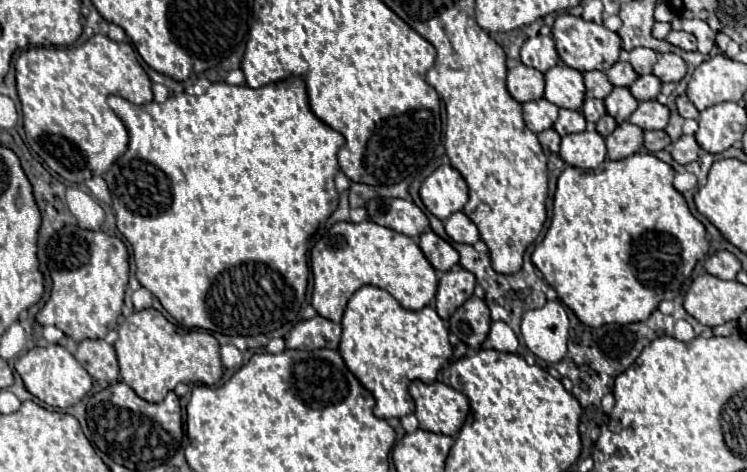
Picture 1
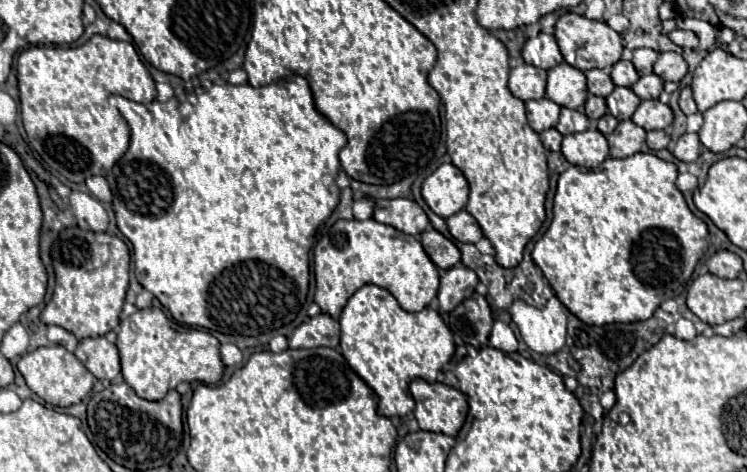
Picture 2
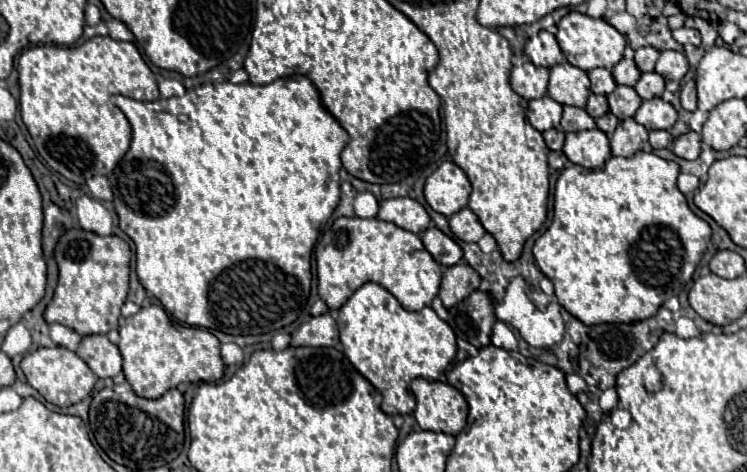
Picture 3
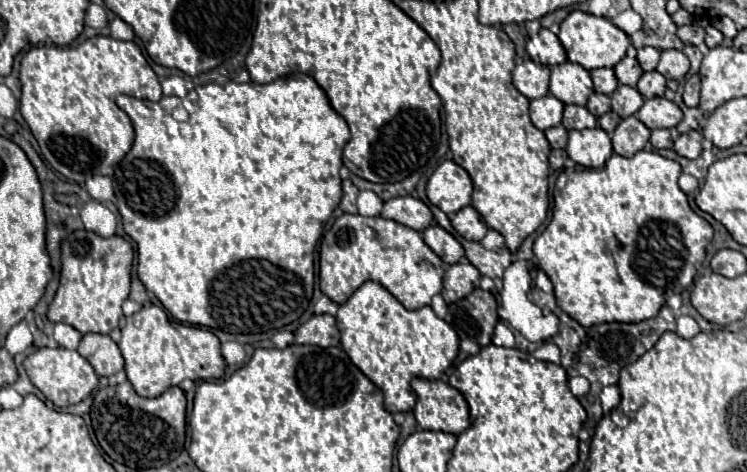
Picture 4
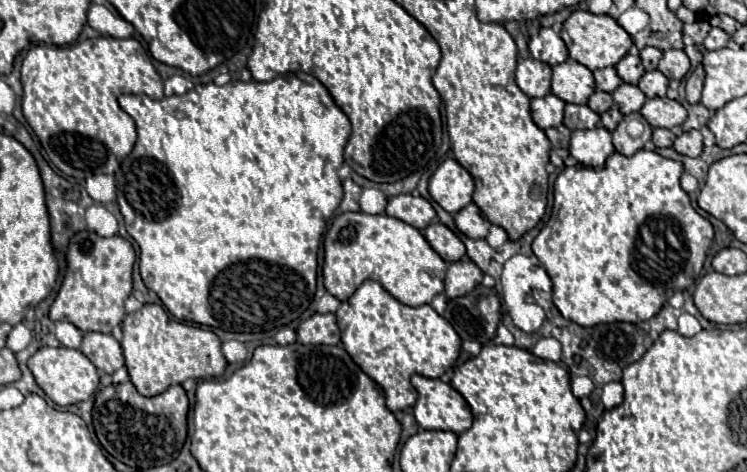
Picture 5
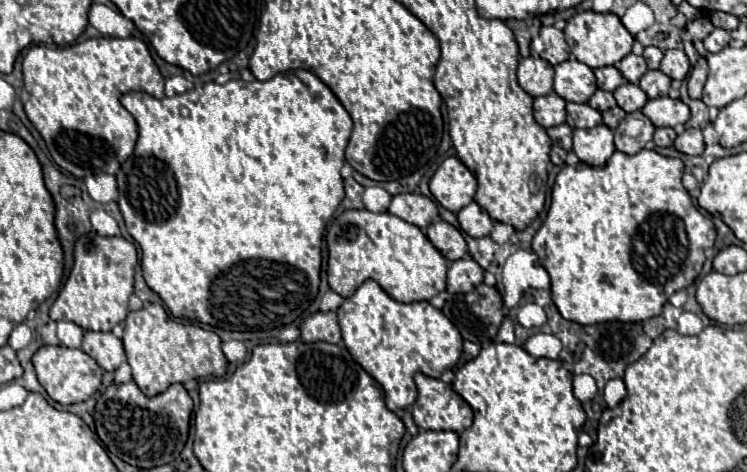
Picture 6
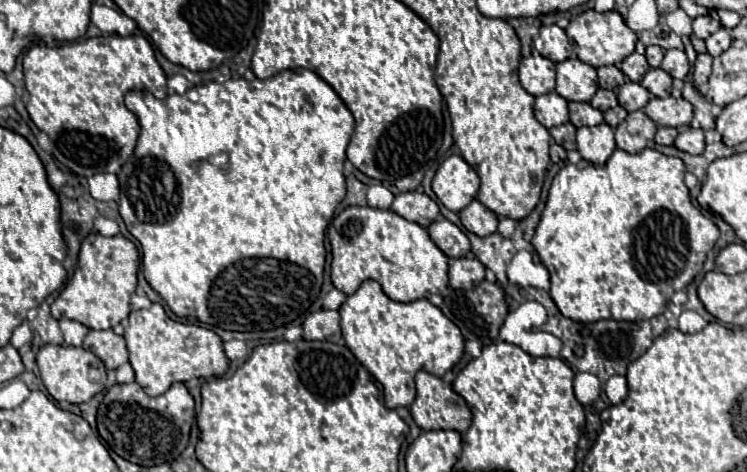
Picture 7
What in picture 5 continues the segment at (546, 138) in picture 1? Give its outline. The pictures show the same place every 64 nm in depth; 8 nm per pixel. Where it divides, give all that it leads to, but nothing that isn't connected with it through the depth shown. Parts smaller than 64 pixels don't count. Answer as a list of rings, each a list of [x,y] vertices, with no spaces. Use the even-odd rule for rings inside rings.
[[[564,124],[548,128],[546,136],[548,136],[548,140],[552,142],[554,148],[568,148],[570,146],[570,130]]]

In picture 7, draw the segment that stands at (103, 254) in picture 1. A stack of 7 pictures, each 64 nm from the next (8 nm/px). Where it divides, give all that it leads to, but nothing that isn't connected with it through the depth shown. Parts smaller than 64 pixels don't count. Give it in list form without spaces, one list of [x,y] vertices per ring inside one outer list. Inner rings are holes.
[[[98,232],[88,234],[82,242],[74,276],[52,304],[52,316],[56,320],[76,320],[92,330],[114,328],[130,314],[130,296],[138,286],[138,264],[140,254],[132,240],[124,236],[108,238]]]

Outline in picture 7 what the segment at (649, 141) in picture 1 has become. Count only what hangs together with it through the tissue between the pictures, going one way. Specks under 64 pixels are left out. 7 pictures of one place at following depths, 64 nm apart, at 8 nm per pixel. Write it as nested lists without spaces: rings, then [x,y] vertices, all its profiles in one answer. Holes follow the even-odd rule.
[[[658,128],[658,132],[656,132],[656,144],[664,144],[664,146],[672,146],[674,144],[674,138],[676,138],[676,134],[678,134],[678,130],[676,128]]]

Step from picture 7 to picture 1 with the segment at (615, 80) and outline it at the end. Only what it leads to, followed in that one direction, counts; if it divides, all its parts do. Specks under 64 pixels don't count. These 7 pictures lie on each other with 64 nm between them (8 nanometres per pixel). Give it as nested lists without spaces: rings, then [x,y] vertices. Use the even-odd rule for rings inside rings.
[[[600,70],[584,72],[584,84],[586,84],[586,92],[590,98],[606,98],[610,94],[610,90],[614,88],[610,84],[608,76]]]

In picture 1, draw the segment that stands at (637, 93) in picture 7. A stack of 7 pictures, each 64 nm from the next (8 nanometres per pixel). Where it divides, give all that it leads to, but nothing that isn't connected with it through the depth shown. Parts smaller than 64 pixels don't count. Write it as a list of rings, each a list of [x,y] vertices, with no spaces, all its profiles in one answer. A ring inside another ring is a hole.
[[[614,88],[606,98],[604,98],[604,104],[606,104],[606,112],[618,122],[626,122],[630,118],[630,114],[638,108],[638,100],[630,94],[628,88]]]

